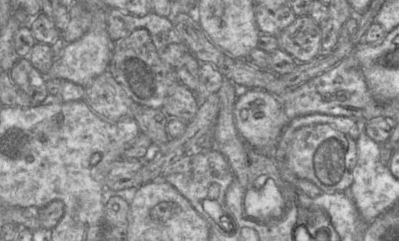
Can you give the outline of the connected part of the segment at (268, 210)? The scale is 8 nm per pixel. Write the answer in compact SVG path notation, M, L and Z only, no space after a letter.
M268 178L259 189L251 186L245 190L243 206L251 219L263 222L280 219L287 207L285 181Z

